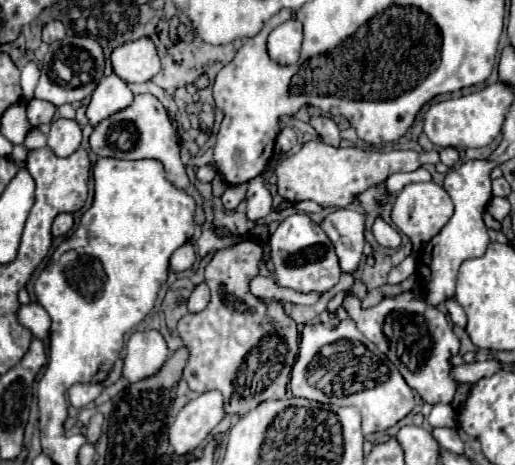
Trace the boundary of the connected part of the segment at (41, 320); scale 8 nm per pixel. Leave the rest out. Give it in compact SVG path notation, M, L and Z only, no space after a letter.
M32 302L32 304L20 306L18 320L20 320L22 326L30 328L30 332L32 332L36 338L46 340L48 328L50 328L50 320L48 320L48 312L44 312L44 308L40 308L40 304Z

